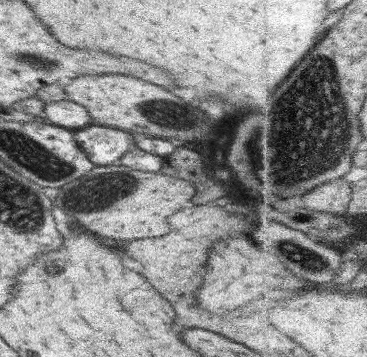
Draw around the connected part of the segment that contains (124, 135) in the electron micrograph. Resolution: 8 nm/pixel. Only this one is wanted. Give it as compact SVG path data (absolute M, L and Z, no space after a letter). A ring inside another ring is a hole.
M90 125L74 131L74 137L78 145L86 152L86 155L95 163L95 165L118 165L117 161L127 151L137 148L137 136L135 133L124 129L114 127Z

